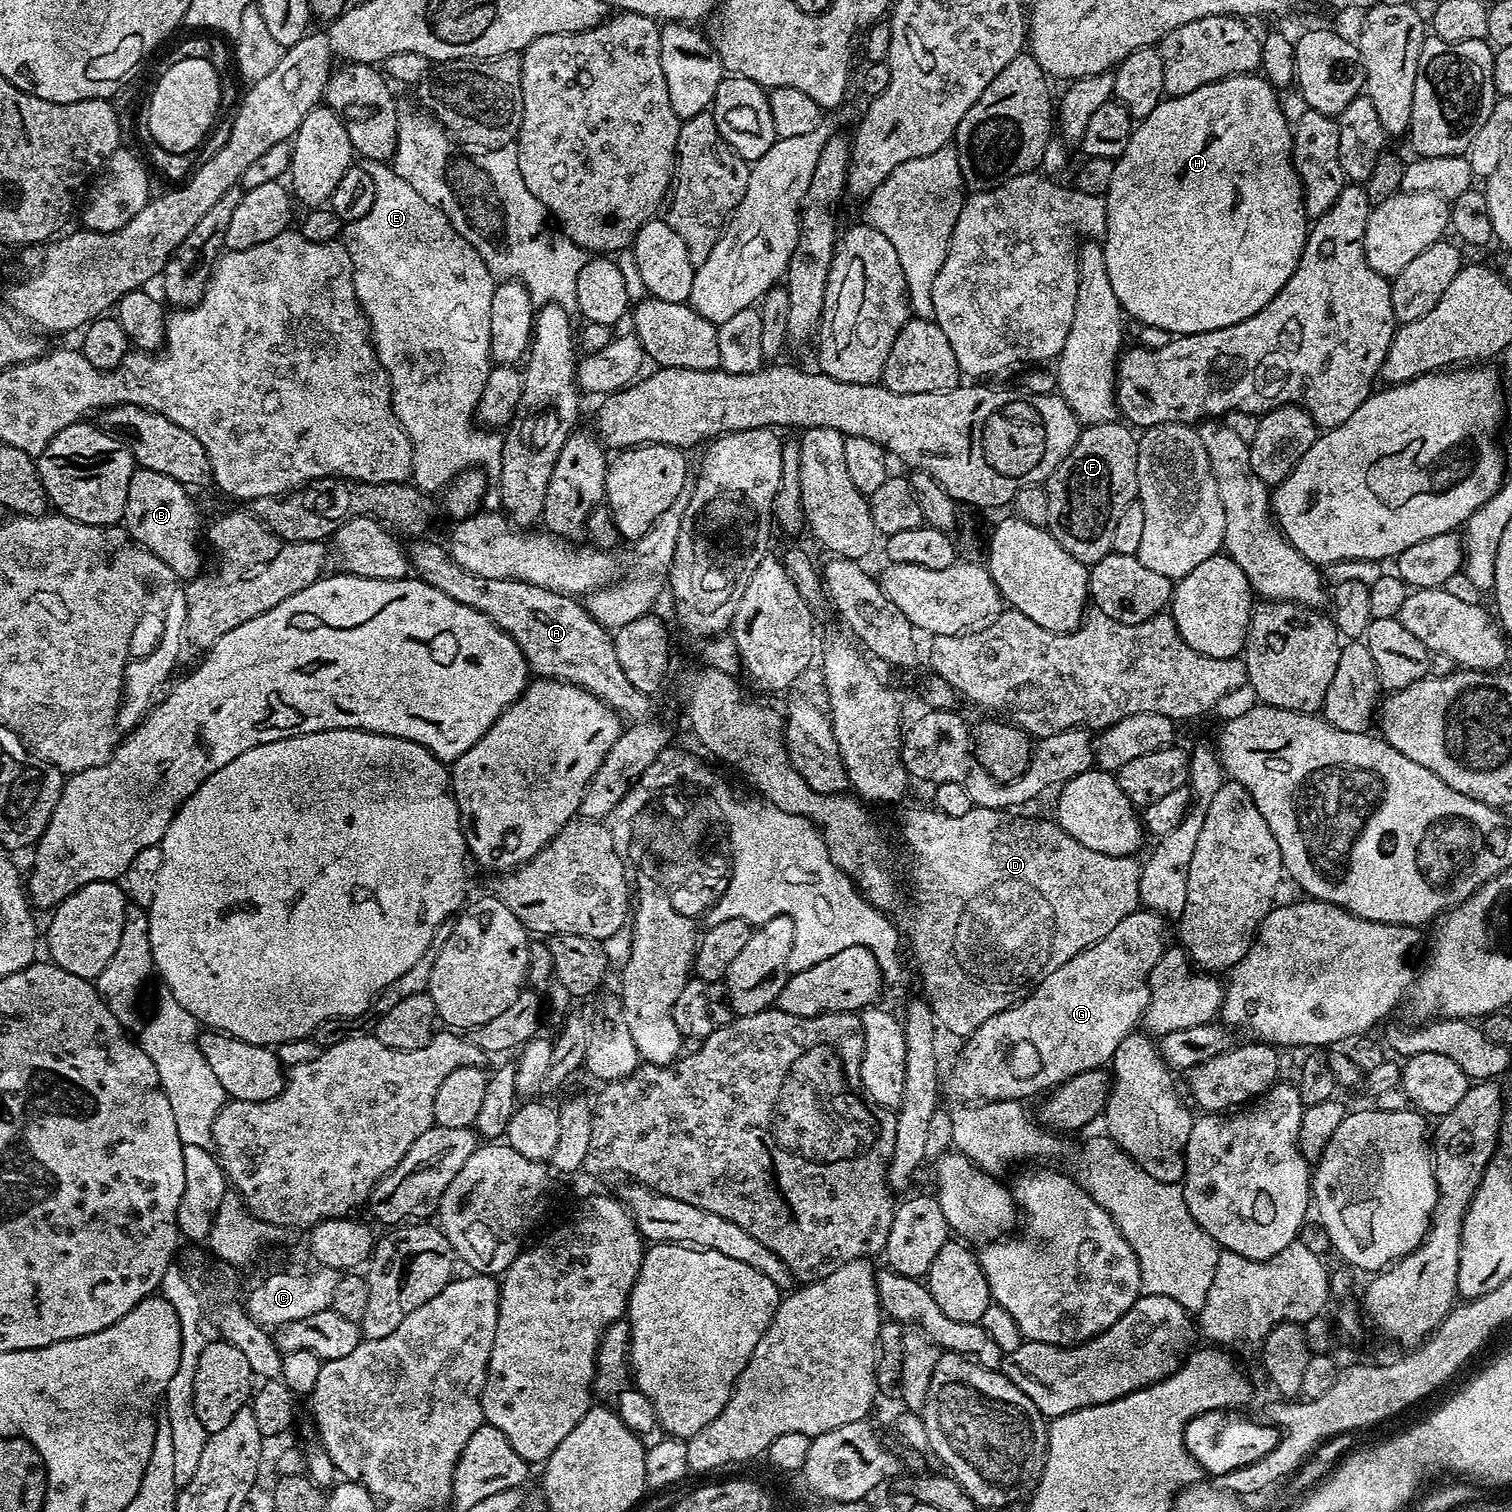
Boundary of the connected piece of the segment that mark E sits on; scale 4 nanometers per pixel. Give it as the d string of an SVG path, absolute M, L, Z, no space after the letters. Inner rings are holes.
M364 160L362 167L366 170L366 174L376 178L376 197L370 214L362 214L362 218L351 221L346 228L346 236L349 236L349 238L347 237L347 246L352 263L354 294L358 298L364 317L368 319L368 331L372 337L372 344L376 347L378 358L390 378L392 409L398 418L400 427L404 429L412 443L411 479L417 488L423 488L425 493L434 494L438 488L440 490L450 485L460 472L464 472L473 466L479 466L492 474L499 473L504 437L496 430L481 430L474 423L476 408L479 405L479 399L482 398L483 387L486 386L487 376L494 367L492 351L490 350L490 298L493 290L496 289L497 281L486 270L486 264L482 262L480 255L474 250L474 246L470 246L470 242L466 242L466 238L462 238L462 234L454 228L447 214L434 206L430 206L430 202L426 202L426 198L422 198L422 194L418 194L418 190L412 189L402 178L398 178L398 174L391 166L379 160Z

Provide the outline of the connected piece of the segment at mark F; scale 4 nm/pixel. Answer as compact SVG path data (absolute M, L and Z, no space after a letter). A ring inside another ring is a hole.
M1124 422L1089 424L1081 431L1078 442L1070 454L1052 472L1046 481L1050 518L1047 529L1053 538L1069 554L1085 566L1097 564L1103 556L1112 551L1114 526L1126 506L1138 500L1138 440L1133 429Z

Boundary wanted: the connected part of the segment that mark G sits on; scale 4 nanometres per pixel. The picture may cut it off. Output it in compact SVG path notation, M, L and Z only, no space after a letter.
M1131 912L1110 930L1110 934L1106 934L1106 938L1074 954L1070 962L1062 962L1054 974L1046 974L1044 981L1019 1004L986 1018L986 1022L963 1041L964 1049L948 1076L948 1088L960 1099L957 1101L1023 1101L1024 1096L1039 1097L1079 1072L1103 1069L1122 1040L1141 1023L1148 1001L1152 999L1148 979L1169 943L1168 928L1164 924L1167 924L1165 917L1158 912Z

